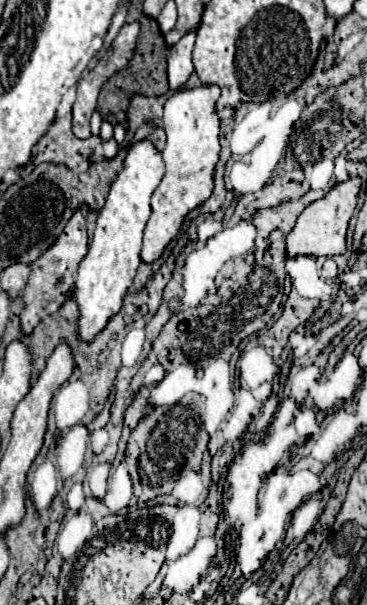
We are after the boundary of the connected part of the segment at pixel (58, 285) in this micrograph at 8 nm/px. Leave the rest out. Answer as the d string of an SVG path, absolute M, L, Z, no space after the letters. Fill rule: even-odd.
M77 211L69 223L65 225L63 233L57 237L57 241L31 265L29 281L23 291L23 311L19 315L21 319L21 333L31 335L35 325L45 319L47 315L53 315L59 311L59 307L65 303L69 297L69 291L73 289L73 275L77 271L77 265L87 253L87 227L85 227L85 217L81 211Z

